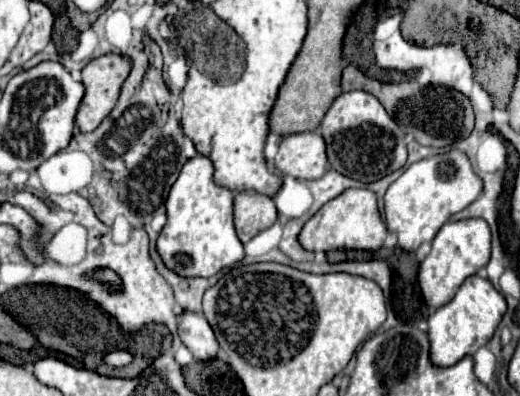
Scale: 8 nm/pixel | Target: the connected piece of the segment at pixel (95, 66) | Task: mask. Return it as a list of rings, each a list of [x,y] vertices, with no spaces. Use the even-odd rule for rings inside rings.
[[[114,53],[102,55],[102,57],[90,61],[82,69],[82,85],[84,85],[86,93],[84,93],[82,103],[80,103],[80,107],[76,111],[76,117],[74,117],[76,129],[80,133],[94,131],[102,123],[102,119],[112,111],[112,107],[116,105],[116,99],[120,95],[120,87],[122,87],[124,79],[128,77],[128,73],[130,73],[130,59],[120,57],[120,55],[114,55]]]

